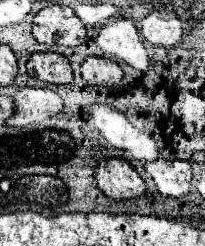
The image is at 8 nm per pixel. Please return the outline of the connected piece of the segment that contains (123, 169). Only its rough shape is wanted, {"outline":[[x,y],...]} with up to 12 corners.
{"outline":[[121,157],[95,167],[97,187],[111,199],[145,193],[145,181]]}

